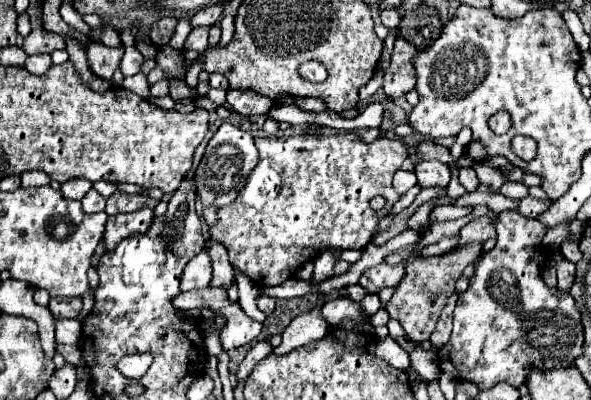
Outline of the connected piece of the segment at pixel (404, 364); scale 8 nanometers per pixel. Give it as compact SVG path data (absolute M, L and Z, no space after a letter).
M390 336L376 340L376 356L402 371L406 371L411 364L408 354Z

